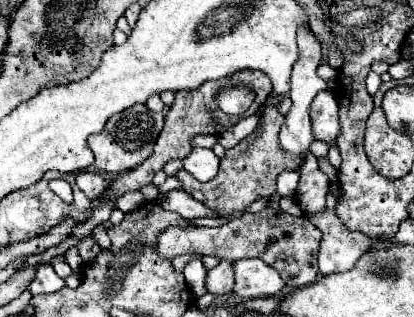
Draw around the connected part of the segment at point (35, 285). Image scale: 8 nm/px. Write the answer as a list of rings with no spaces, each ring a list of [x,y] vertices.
[[[38,264],[34,272],[34,280],[28,286],[28,292],[36,296],[36,294],[50,294],[62,288],[64,288],[64,280],[54,272],[54,268],[50,264]]]

